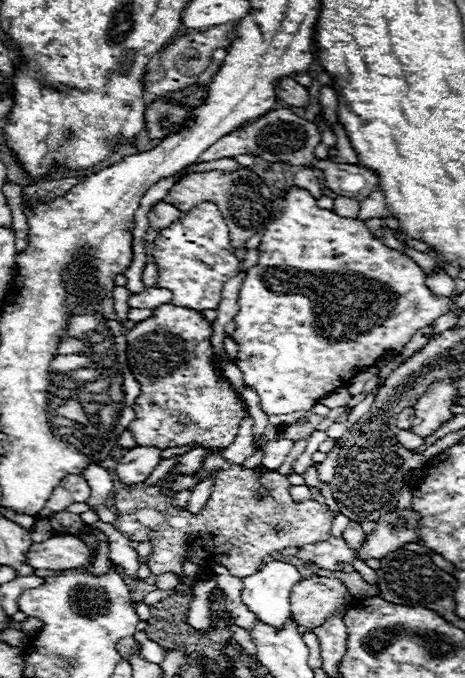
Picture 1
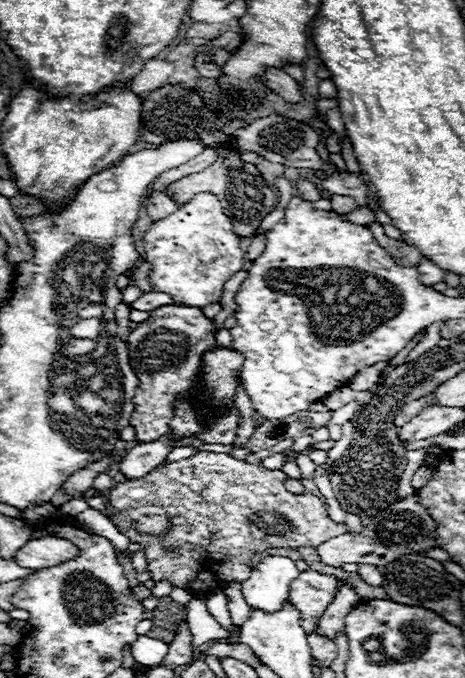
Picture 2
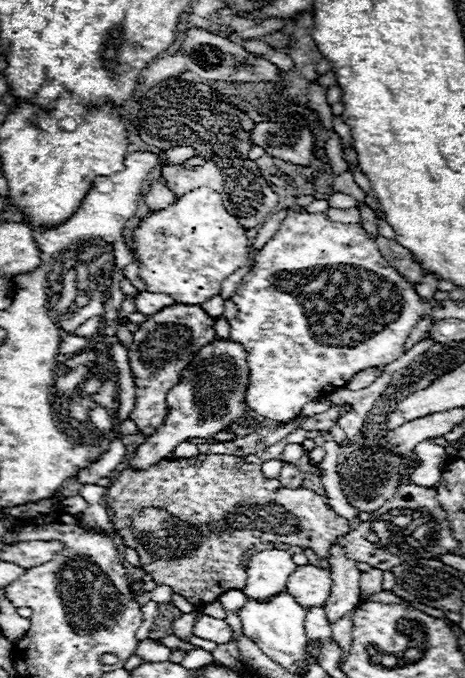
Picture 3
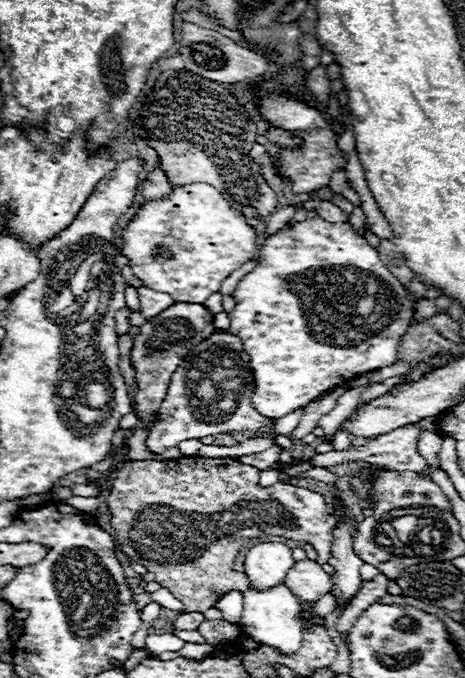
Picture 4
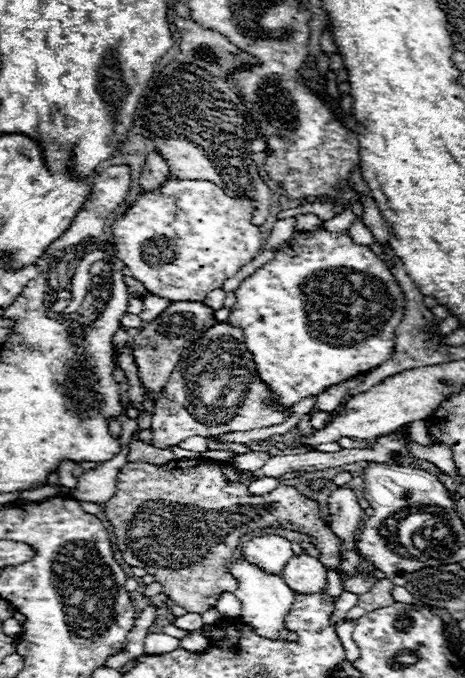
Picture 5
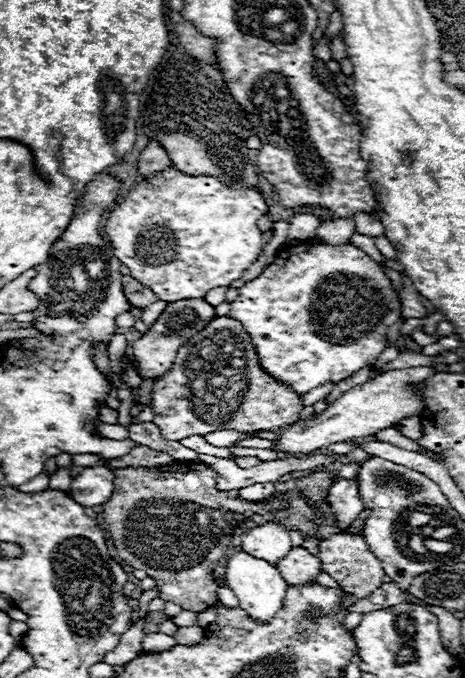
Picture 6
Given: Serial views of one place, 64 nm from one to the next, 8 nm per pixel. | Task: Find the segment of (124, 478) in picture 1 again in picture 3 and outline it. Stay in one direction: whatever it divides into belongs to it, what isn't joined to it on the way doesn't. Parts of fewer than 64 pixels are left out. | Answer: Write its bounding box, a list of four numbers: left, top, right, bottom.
[128,340,256,470]

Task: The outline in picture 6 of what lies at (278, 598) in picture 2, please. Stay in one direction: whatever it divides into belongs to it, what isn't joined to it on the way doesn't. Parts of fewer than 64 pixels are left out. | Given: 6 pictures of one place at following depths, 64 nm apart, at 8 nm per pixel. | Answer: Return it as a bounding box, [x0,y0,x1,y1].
[242,524,290,566]

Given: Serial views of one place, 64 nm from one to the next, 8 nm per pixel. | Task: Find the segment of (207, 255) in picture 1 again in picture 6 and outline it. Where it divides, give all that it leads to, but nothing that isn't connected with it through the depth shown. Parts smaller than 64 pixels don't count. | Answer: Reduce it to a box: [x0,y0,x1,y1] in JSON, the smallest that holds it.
[104,166,268,302]

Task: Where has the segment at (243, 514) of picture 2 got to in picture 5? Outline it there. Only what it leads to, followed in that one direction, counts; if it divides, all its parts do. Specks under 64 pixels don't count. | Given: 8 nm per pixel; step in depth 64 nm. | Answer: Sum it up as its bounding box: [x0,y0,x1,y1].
[104,458,340,614]

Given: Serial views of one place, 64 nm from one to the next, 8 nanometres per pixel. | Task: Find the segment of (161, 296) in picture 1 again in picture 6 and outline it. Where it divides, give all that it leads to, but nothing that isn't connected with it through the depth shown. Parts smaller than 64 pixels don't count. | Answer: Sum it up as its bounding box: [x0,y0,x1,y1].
[142,300,168,326]

